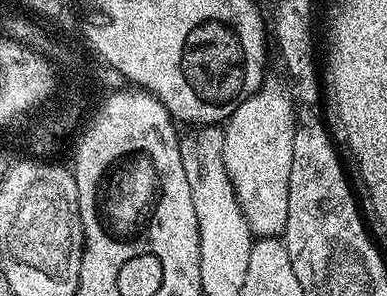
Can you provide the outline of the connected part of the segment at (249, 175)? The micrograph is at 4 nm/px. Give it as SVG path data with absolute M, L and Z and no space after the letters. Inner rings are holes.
M267 74L259 85L258 90L253 91L251 95L245 96L242 104L232 112L230 118L224 124L222 136L224 137L224 169L228 169L228 177L234 186L236 197L240 201L240 209L244 213L244 217L250 226L251 236L254 237L278 237L281 236L282 231L286 228L288 221L288 176L292 174L292 137L294 136L294 125L296 122L296 106L290 100L290 91L277 79L276 76Z

